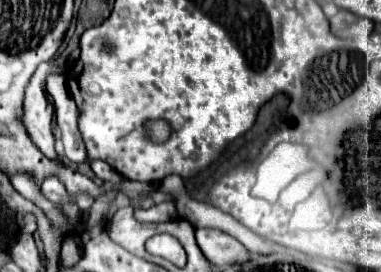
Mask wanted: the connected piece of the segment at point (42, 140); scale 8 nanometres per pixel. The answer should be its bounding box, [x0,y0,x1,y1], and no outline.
[23,62,65,162]

